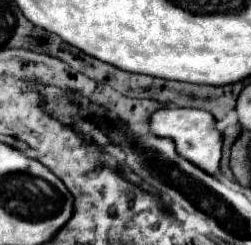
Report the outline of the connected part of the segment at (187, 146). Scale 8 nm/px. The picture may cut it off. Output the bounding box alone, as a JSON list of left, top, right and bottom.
[149,108,223,176]

